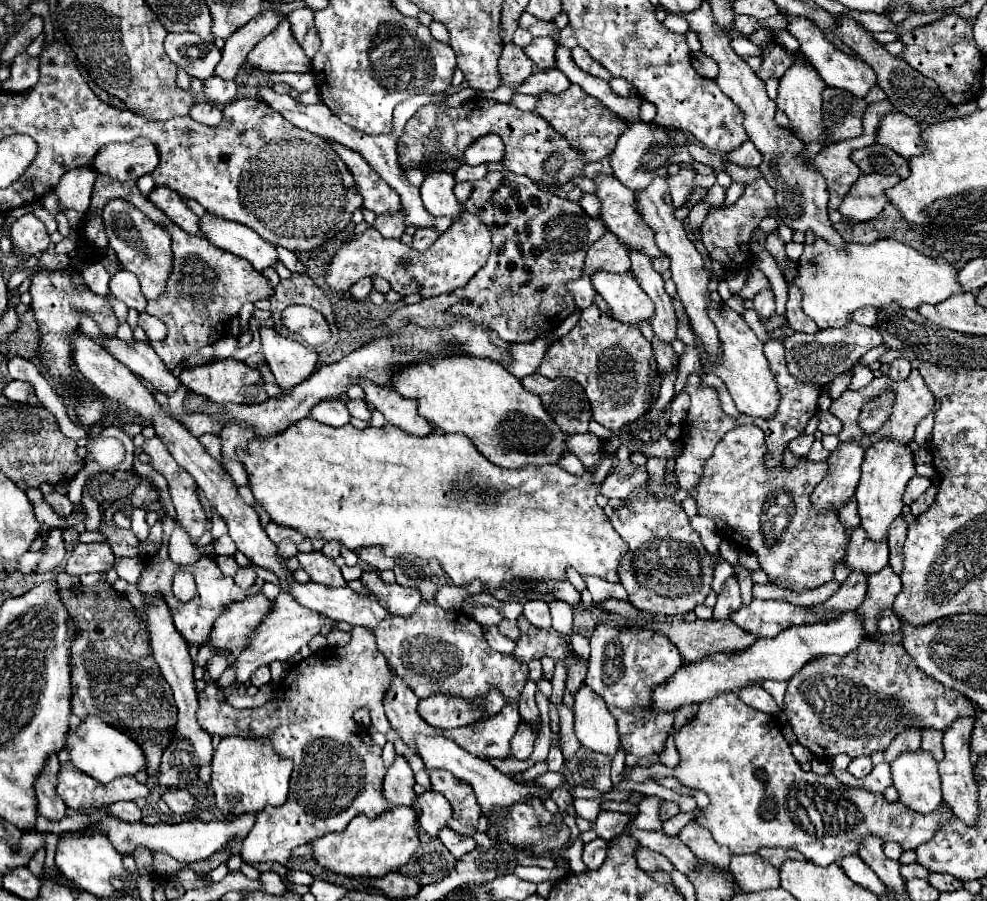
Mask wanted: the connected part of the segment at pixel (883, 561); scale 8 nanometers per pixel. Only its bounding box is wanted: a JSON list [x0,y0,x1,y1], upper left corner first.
[845,527,889,575]

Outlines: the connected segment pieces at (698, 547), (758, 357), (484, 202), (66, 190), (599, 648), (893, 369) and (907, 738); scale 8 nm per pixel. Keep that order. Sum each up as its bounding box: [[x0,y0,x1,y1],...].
[[611,457,721,615],[709,301,779,419],[381,169,605,343],[55,167,97,213],[585,623,681,759],[887,359,911,381],[885,727,921,763]]

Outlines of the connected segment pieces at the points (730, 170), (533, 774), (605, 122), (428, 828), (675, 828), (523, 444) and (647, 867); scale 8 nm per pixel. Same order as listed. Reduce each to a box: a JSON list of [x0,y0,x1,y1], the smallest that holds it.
[[723,161,761,183],[507,761,548,783],[535,85,627,163],[417,791,453,837],[663,809,700,836],[395,357,567,469],[635,845,673,873]]

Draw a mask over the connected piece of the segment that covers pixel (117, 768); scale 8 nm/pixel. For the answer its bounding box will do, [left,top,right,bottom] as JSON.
[65,715,145,783]

